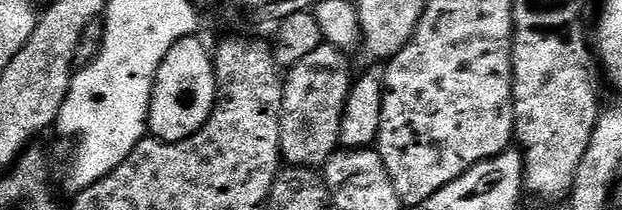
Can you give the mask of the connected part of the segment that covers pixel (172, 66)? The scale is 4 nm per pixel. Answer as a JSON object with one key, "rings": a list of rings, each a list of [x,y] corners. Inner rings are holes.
{"rings":[[[199,36],[184,37],[174,43],[158,67],[148,108],[148,127],[155,140],[185,141],[208,122],[216,102],[216,72],[212,66],[213,54],[200,40]]]}

